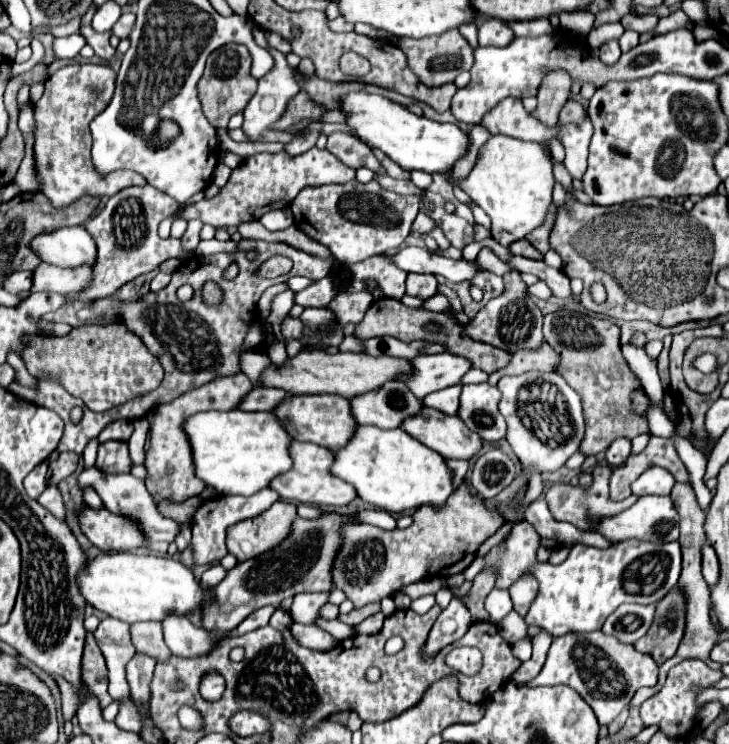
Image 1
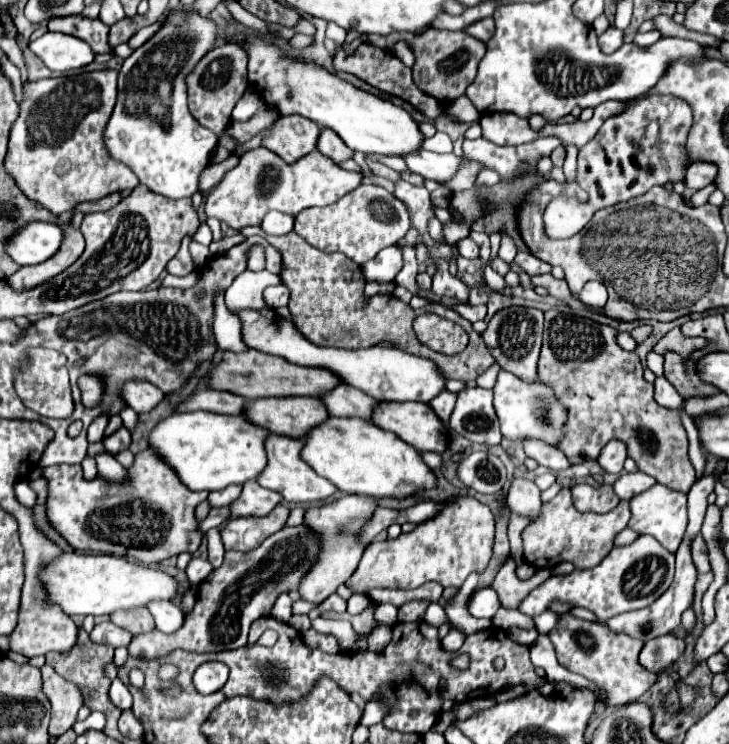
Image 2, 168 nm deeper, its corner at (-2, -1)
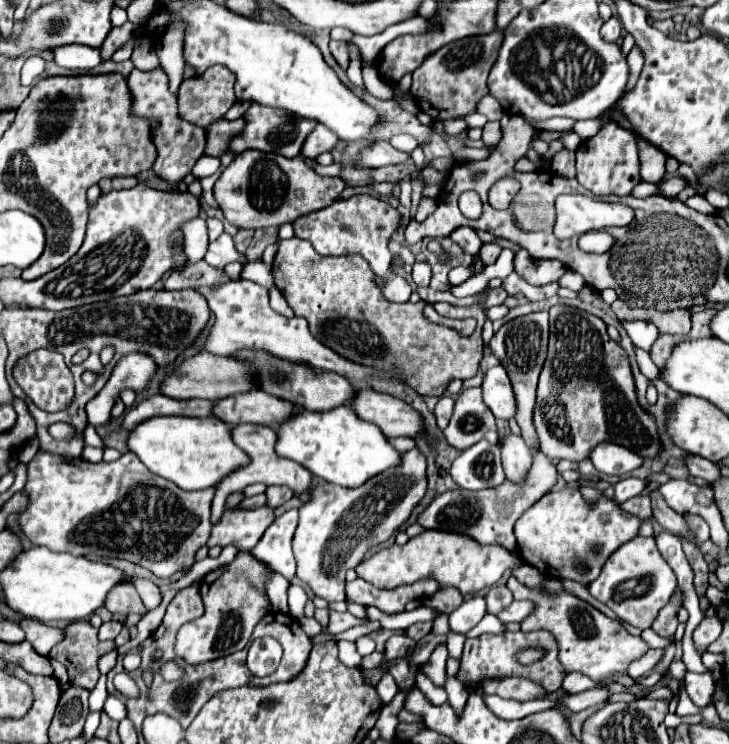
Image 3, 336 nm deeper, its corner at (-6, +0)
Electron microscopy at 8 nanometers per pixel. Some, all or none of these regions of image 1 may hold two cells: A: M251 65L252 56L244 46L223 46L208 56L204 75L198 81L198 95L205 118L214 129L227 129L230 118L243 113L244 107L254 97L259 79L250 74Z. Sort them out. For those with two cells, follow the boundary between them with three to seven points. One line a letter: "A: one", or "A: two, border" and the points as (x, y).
A: one

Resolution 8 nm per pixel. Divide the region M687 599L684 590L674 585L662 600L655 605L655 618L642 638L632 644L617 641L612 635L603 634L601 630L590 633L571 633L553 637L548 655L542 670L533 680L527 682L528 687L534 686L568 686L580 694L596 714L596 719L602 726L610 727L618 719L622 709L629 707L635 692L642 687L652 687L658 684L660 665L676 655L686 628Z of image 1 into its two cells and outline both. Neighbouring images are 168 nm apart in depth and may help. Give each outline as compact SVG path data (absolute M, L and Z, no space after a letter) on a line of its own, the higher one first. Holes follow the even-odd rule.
M674 585L655 605L655 618L634 649L650 654L659 665L676 655L686 628L687 599L684 590Z
M601 630L571 633L553 637L544 667L527 685L568 686L590 705L602 726L610 727L638 689L658 684L659 668L652 655L640 653L632 644L619 642Z

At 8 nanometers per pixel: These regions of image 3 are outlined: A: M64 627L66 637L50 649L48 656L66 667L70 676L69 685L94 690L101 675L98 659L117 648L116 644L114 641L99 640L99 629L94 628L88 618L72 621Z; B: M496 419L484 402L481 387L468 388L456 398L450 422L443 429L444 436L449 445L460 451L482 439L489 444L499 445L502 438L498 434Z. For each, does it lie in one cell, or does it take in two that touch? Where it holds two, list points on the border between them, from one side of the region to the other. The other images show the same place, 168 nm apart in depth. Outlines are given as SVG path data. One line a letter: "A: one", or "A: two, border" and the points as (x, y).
A: one
B: one

